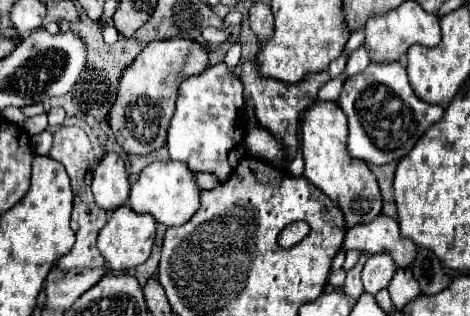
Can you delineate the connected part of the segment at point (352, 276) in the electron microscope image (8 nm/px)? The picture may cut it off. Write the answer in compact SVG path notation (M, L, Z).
M361 251L361 257L359 257L357 265L355 265L351 271L347 271L347 281L345 281L343 293L351 295L351 297L355 297L355 299L359 299L359 297L361 297L361 293L363 293L363 283L361 283L361 269L363 269L363 265L365 265L367 257L369 257L369 253L367 253L367 251Z

